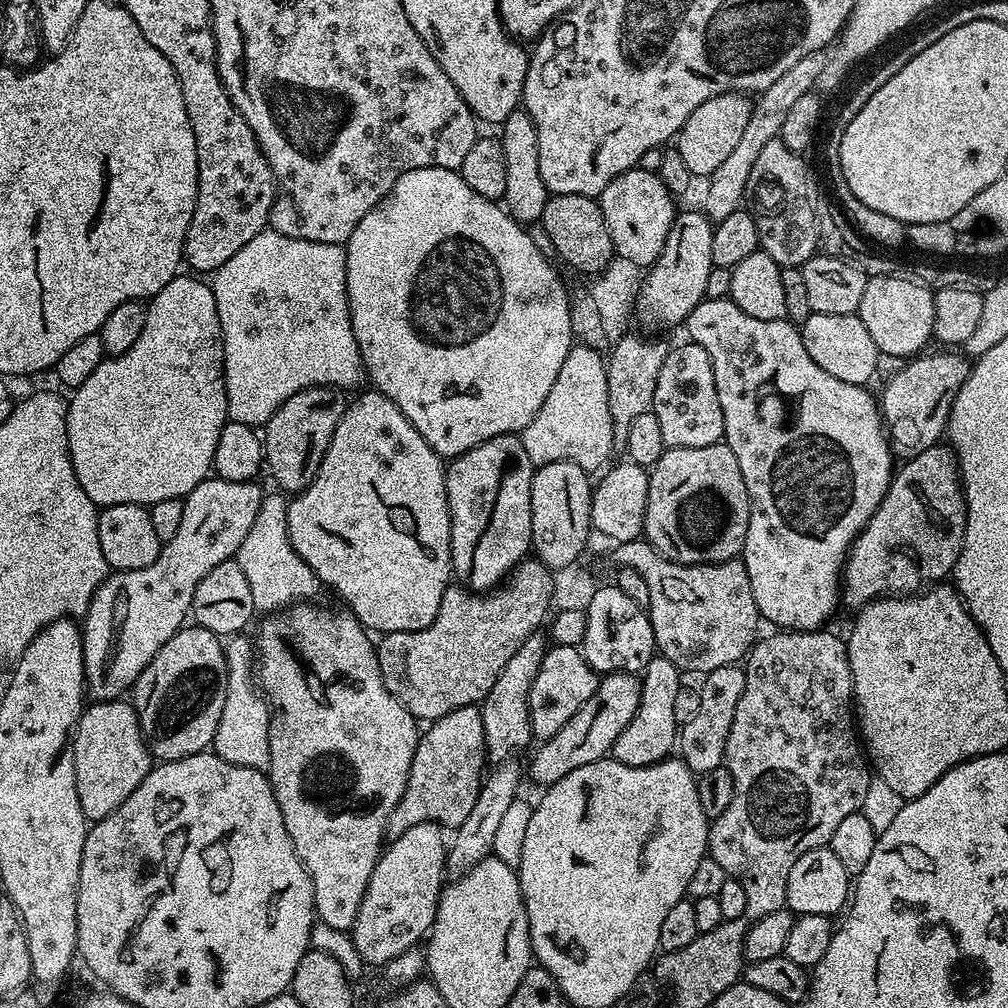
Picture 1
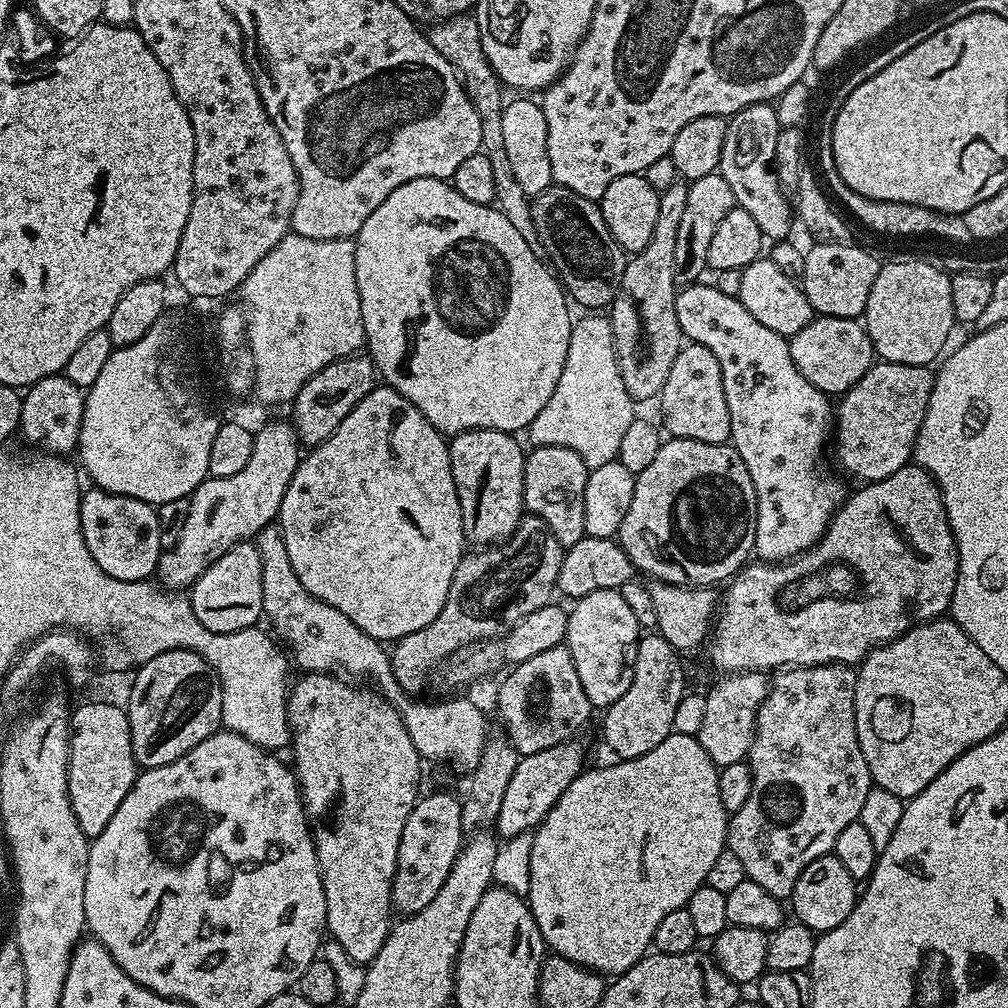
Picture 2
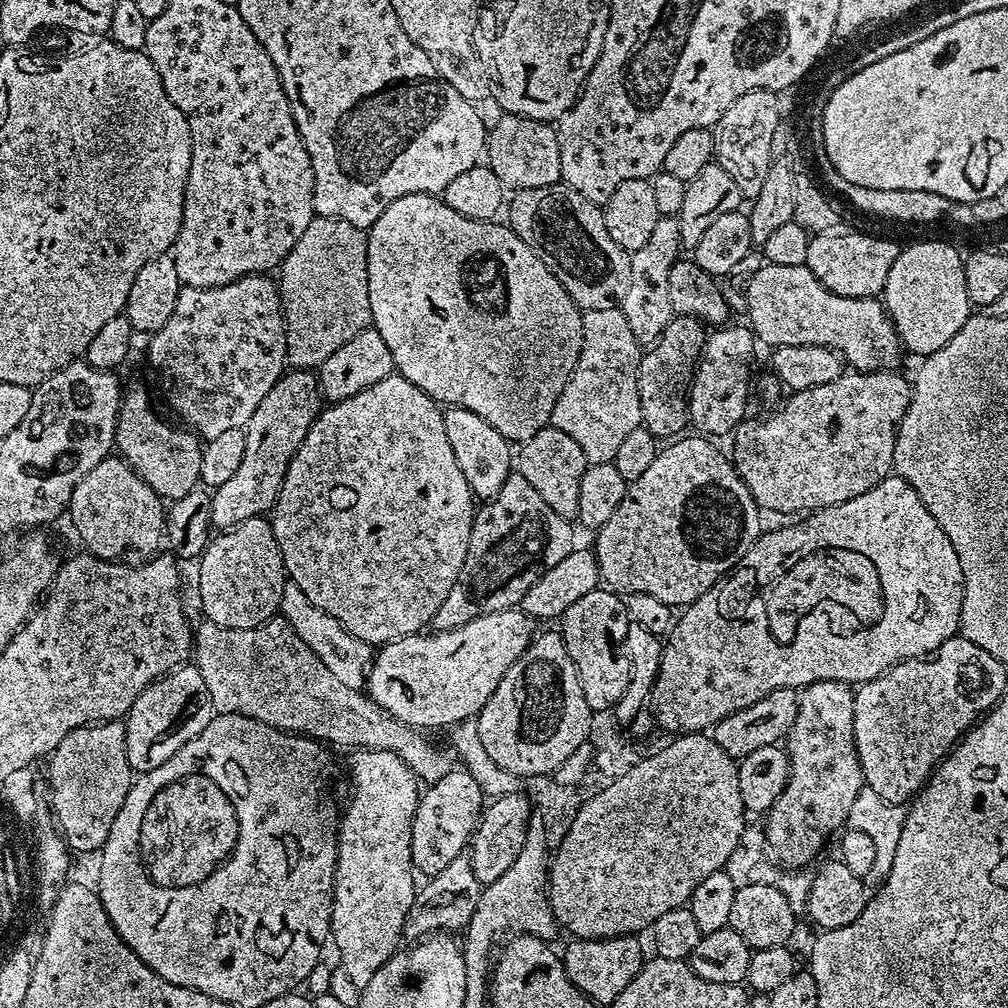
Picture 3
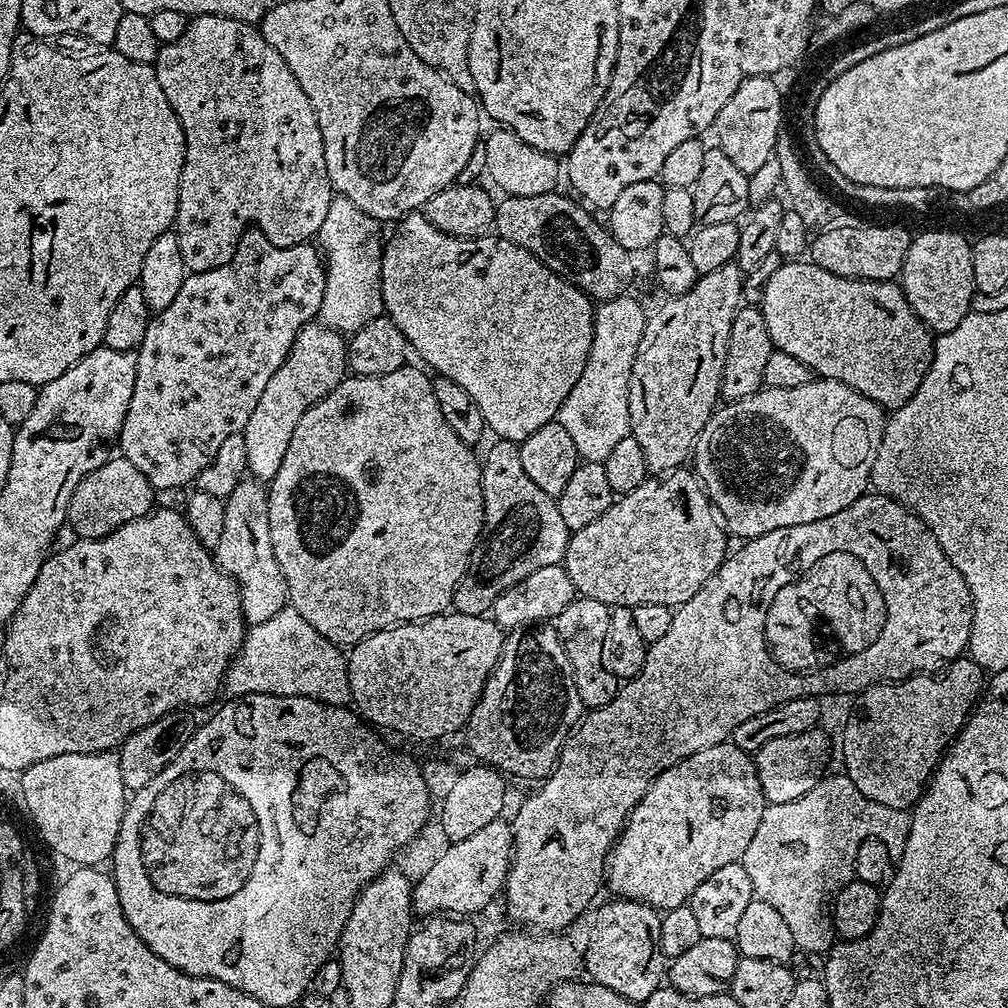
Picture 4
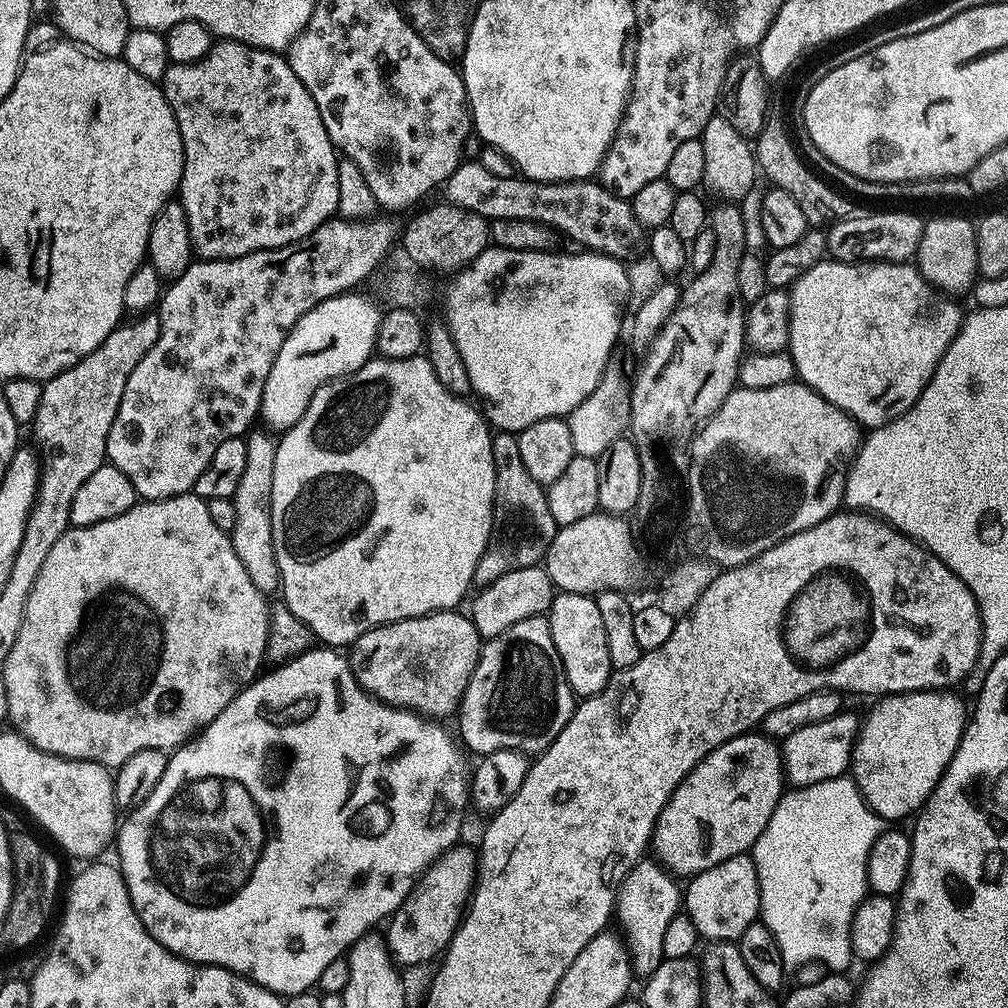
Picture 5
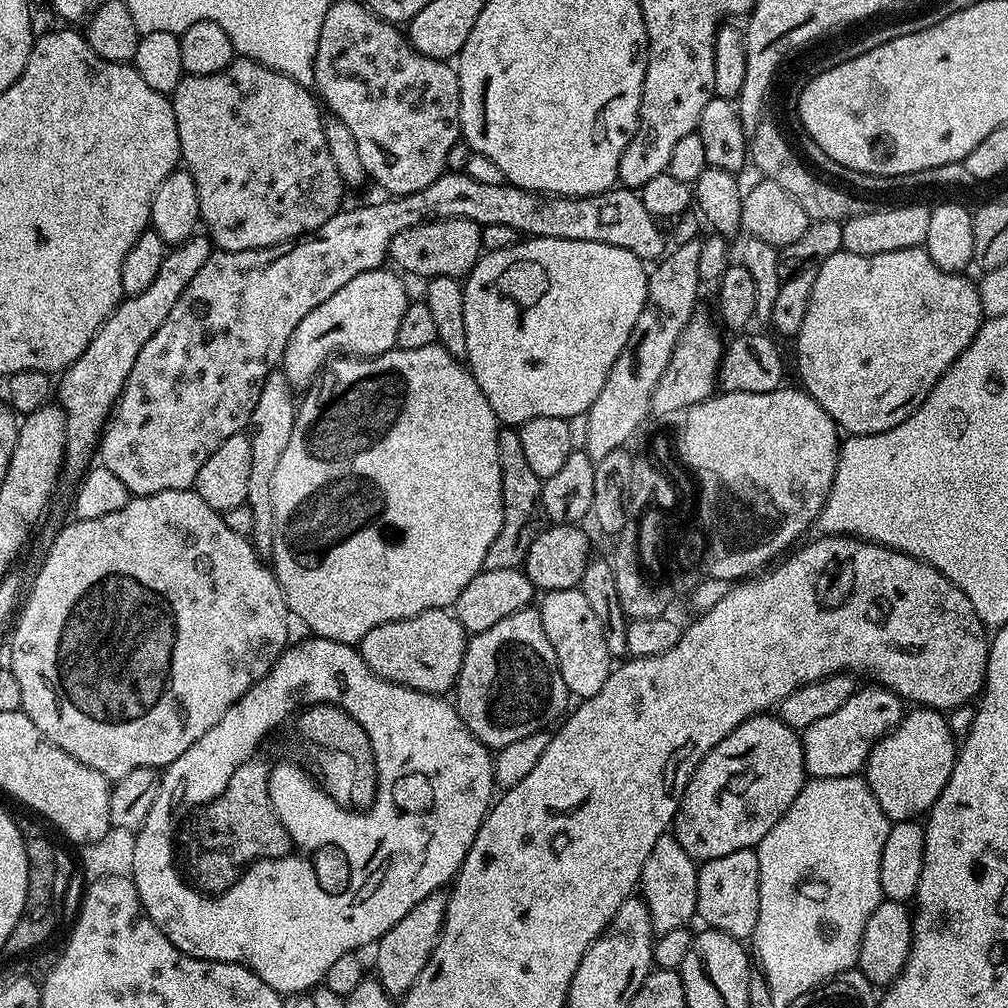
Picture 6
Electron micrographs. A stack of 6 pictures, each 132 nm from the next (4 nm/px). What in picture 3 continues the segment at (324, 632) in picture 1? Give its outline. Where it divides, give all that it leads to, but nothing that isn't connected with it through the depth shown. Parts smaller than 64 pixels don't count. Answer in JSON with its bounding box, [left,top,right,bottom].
[330,750,421,989]

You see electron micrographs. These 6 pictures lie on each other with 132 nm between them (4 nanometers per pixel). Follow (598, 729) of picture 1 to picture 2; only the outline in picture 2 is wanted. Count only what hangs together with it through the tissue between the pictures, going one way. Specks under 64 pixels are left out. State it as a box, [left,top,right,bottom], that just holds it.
[494,738,584,838]

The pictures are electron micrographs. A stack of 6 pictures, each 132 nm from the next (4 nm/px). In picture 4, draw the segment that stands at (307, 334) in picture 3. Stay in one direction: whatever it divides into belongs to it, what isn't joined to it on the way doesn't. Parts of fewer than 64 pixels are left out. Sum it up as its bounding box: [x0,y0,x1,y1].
[318,195,385,334]

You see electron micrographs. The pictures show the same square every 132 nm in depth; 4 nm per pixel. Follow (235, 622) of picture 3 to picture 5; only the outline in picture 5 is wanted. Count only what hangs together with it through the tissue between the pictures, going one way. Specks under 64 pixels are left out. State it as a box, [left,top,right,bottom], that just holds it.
[230,431,280,594]

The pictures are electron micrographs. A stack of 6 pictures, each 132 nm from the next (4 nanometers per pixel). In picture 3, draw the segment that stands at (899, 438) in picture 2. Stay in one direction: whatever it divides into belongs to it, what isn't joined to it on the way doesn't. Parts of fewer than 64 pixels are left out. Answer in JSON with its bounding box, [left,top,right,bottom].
[730,370,912,514]

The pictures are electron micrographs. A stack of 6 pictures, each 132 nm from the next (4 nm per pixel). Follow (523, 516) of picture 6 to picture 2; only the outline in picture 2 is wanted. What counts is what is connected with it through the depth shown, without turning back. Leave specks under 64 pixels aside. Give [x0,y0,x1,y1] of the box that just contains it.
[390,514,565,694]

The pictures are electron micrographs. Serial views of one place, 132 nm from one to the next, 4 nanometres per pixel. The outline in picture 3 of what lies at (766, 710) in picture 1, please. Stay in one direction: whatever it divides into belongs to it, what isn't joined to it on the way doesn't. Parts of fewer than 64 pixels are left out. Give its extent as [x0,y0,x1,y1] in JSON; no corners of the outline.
[762,680,866,870]

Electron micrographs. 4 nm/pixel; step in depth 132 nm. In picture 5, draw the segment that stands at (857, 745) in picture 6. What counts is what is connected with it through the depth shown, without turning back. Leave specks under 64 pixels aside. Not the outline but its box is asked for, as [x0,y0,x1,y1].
[782,710,858,788]

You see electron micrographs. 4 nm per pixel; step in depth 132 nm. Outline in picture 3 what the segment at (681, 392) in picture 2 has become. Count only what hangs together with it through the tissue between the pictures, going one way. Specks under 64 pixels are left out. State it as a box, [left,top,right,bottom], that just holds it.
[687,326,758,438]

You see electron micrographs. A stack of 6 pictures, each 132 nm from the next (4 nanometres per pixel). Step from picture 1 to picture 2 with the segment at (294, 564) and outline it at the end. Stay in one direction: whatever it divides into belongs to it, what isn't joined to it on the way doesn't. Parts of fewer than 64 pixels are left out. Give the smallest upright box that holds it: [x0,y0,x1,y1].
[254,527,490,774]

